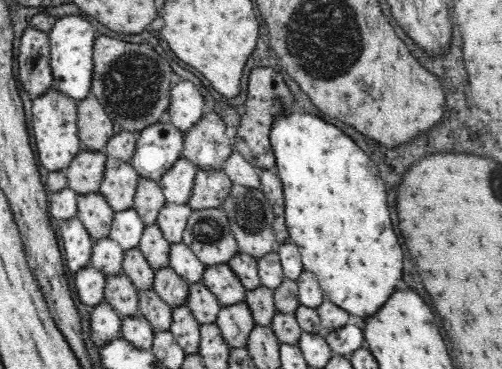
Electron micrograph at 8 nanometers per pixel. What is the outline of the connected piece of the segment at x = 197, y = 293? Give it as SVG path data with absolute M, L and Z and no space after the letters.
M202 282L189 283L186 305L192 310L194 318L202 325L214 324L221 305L218 298Z

